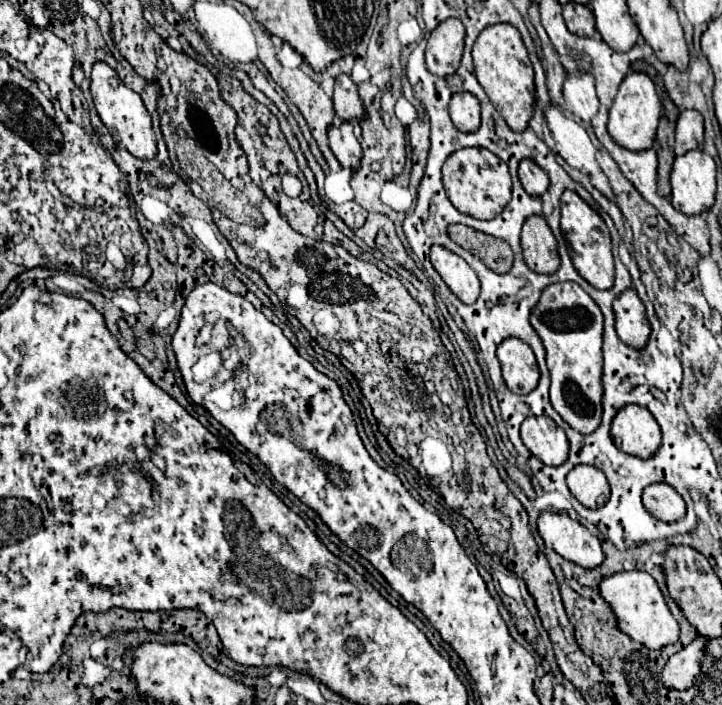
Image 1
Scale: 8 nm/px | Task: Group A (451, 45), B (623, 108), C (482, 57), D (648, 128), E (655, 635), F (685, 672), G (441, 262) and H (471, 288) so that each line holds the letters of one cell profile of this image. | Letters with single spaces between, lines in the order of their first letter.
A
B D
C
E
F
G H

